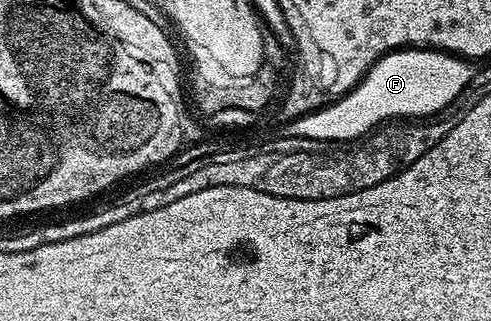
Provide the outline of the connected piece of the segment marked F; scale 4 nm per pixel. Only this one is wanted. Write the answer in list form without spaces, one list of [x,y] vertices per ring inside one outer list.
[[[409,48],[381,57],[351,91],[334,98],[327,105],[298,116],[287,124],[290,139],[359,139],[389,121],[431,117],[451,106],[471,81],[474,72],[465,58],[449,52]]]

